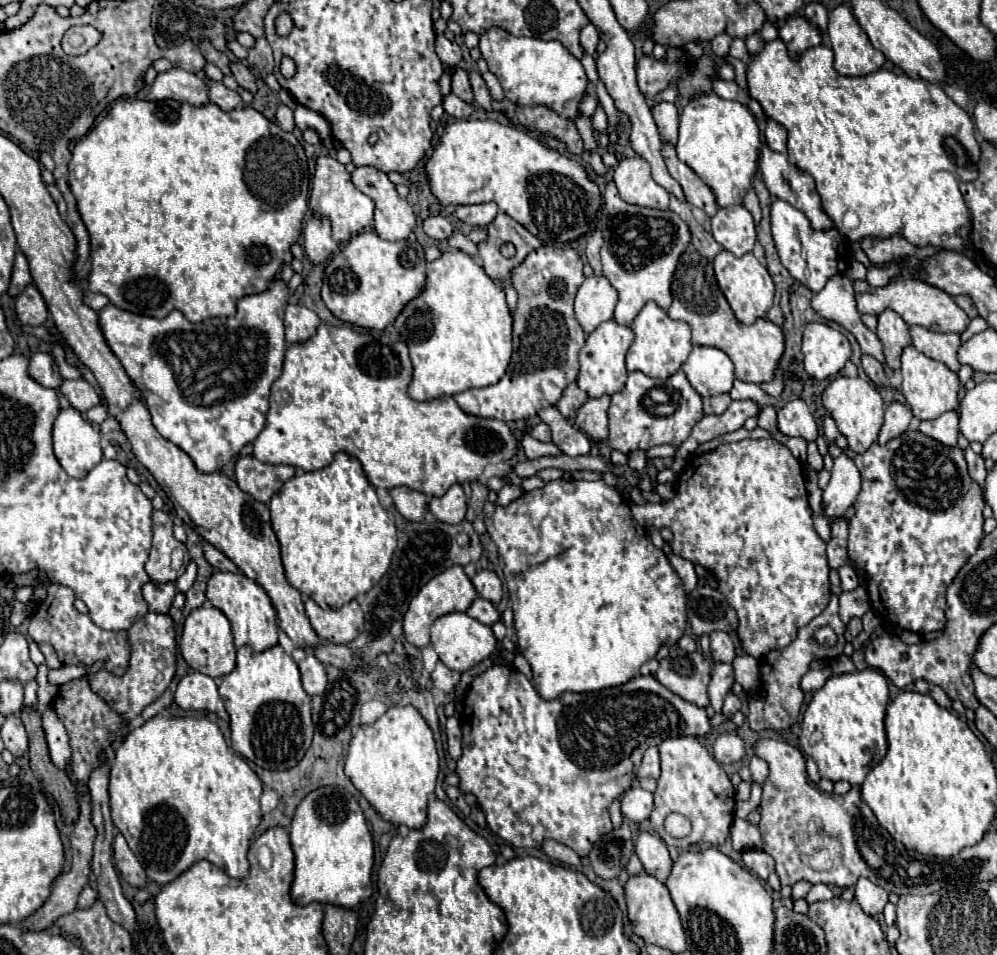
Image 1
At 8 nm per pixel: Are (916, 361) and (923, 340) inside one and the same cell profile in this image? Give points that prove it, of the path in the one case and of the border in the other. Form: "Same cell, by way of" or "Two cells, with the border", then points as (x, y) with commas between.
Two cells, with the border (912, 345), (928, 358), (942, 362), (952, 372), (958, 373)

